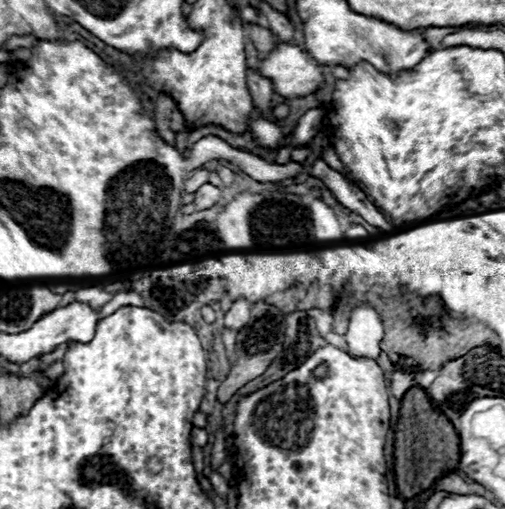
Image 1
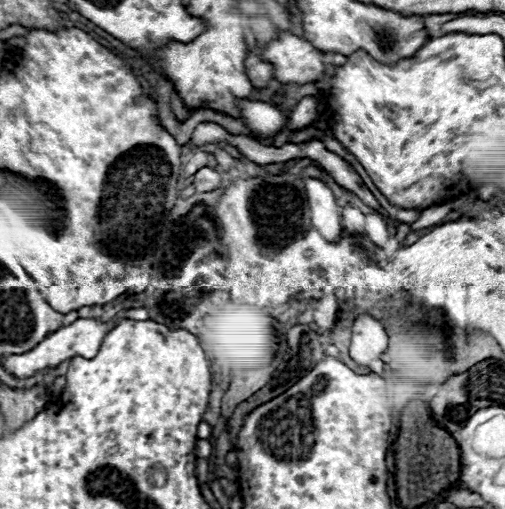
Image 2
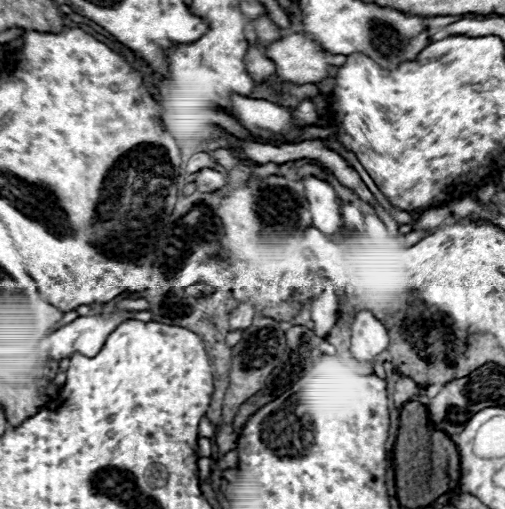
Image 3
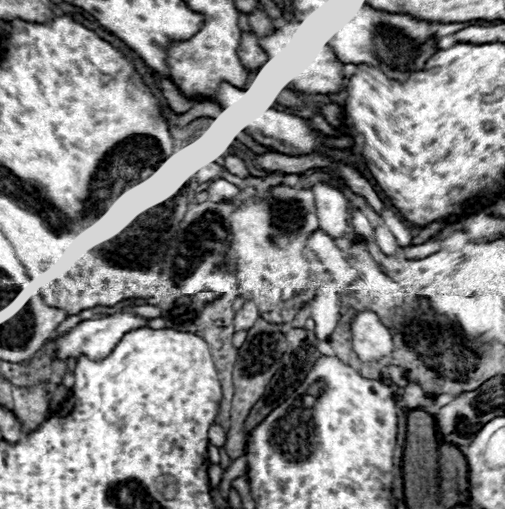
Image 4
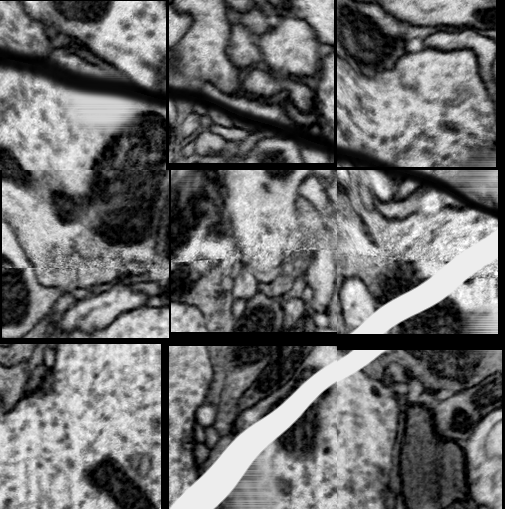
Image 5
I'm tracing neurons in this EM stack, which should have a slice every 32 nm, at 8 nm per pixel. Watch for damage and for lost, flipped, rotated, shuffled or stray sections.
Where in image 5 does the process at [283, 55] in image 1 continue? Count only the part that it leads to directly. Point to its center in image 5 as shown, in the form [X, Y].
[294, 47]

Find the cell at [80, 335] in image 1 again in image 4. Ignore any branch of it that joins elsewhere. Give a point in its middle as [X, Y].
[96, 338]

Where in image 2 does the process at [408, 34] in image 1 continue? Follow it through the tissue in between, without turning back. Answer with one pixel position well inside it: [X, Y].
[337, 24]

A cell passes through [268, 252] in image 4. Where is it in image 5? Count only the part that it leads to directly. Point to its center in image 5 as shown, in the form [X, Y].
[263, 191]

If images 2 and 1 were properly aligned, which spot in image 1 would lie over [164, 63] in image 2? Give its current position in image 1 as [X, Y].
[166, 75]

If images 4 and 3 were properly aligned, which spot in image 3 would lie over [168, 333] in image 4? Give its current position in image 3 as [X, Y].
[161, 326]

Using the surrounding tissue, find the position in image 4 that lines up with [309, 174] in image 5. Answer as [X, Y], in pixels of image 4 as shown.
[317, 226]

